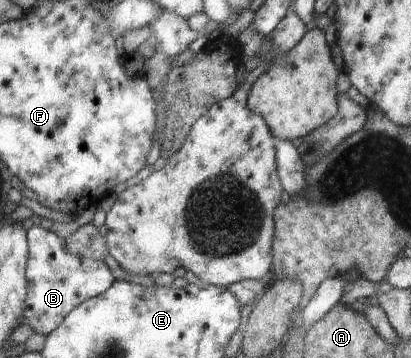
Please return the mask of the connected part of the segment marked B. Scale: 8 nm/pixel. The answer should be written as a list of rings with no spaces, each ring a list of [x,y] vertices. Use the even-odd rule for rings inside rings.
[[[30,224],[28,243],[31,257],[28,259],[26,276],[28,295],[25,300],[25,321],[36,333],[48,335],[60,326],[67,315],[80,303],[90,301],[106,293],[115,283],[108,266],[90,258],[81,258],[67,250],[66,240],[51,230]]]

